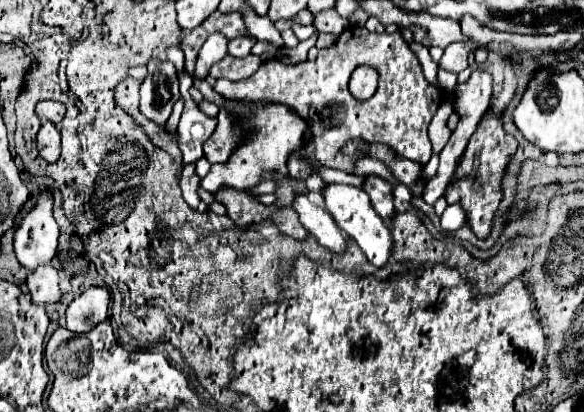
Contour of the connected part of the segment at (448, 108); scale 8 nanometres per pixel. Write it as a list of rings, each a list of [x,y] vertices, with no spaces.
[[[443,102],[441,108],[437,110],[437,114],[433,116],[431,124],[429,124],[429,140],[433,144],[433,154],[439,154],[445,148],[445,144],[447,144],[447,140],[451,136],[451,130],[445,124],[451,112],[453,112],[453,104]]]

